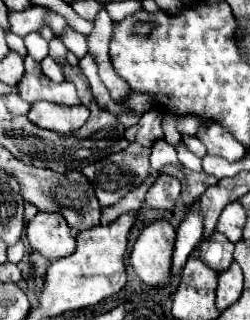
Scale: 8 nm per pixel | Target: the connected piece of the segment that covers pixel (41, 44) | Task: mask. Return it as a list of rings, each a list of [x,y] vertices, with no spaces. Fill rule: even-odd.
[[[31,32],[23,39],[28,54],[33,60],[39,62],[39,60],[43,60],[47,56],[47,50],[49,50],[47,42],[45,42],[45,39],[38,32]]]

